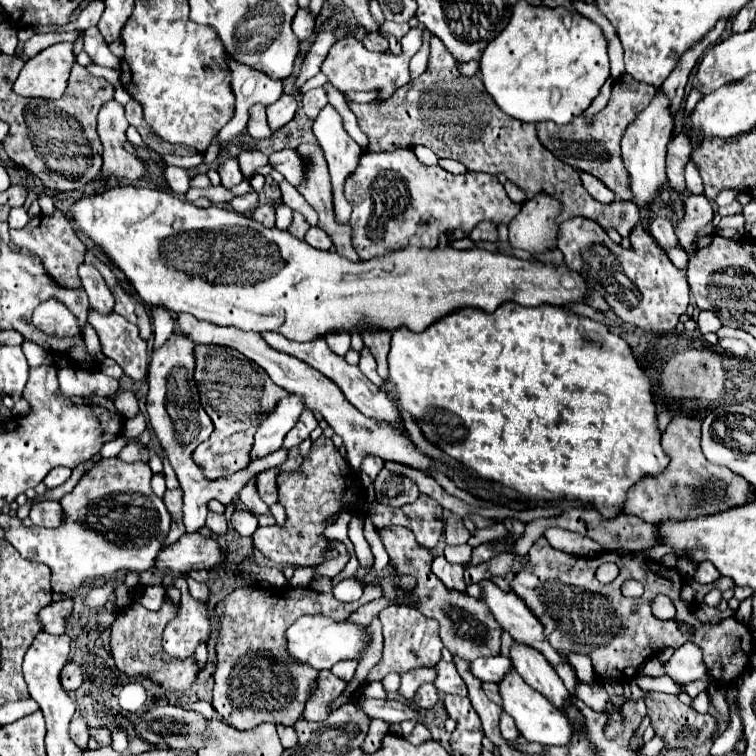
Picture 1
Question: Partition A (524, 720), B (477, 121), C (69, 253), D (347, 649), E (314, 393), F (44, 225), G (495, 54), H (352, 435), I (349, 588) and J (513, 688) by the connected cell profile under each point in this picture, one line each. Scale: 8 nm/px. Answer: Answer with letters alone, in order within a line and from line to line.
A J
B
C F
D
E H
G
I

